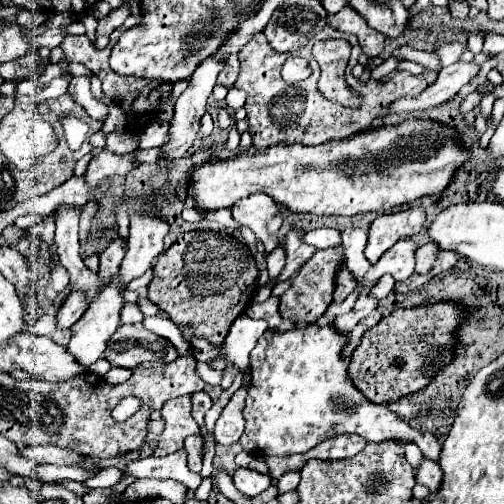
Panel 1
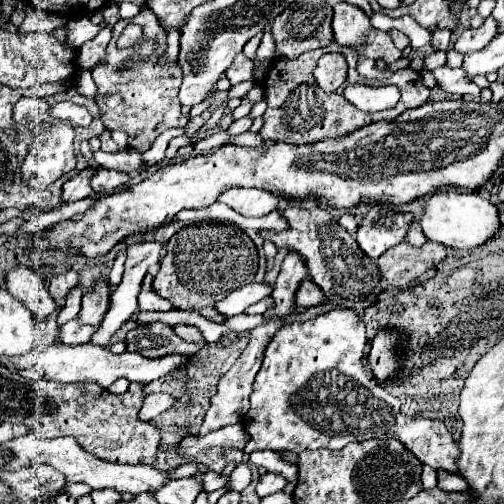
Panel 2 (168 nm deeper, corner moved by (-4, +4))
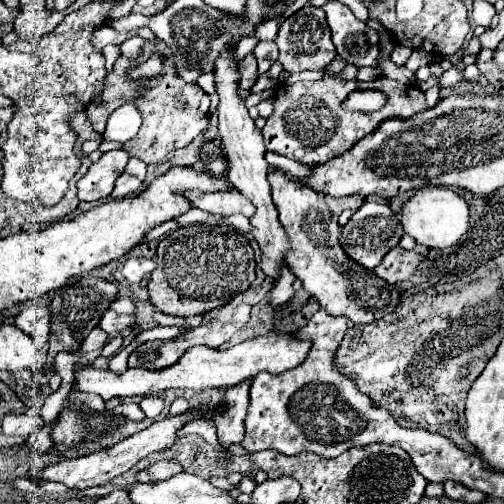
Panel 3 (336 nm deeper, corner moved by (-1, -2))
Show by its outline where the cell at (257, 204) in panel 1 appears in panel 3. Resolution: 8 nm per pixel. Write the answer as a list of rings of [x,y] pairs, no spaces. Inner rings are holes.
[[[237,189],[231,191],[217,191],[217,193],[199,193],[199,191],[189,191],[185,193],[185,197],[193,203],[193,207],[211,211],[211,213],[225,213],[225,215],[233,215],[233,213],[241,213],[247,217],[253,217],[253,203],[241,195]]]

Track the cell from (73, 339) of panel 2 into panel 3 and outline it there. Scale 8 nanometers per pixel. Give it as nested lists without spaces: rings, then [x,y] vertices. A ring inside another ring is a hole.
[[[95,327],[83,341],[81,341],[81,347],[79,347],[79,353],[87,353],[87,351],[95,351],[95,349],[101,349],[107,341],[107,333],[101,331],[99,327]]]

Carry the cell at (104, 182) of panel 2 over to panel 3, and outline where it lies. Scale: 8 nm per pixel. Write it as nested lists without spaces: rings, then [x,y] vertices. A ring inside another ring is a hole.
[[[123,173],[117,181],[115,181],[115,187],[111,191],[111,199],[121,199],[121,197],[127,197],[127,195],[133,195],[137,193],[141,187],[141,181],[137,177],[131,177],[127,173]]]

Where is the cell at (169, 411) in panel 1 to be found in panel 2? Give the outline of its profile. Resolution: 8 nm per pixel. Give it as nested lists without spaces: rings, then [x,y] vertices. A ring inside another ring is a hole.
[[[154,393],[154,395],[148,395],[144,399],[143,406],[138,413],[138,418],[141,421],[149,422],[157,415],[160,415],[164,411],[164,407],[172,407],[176,403],[174,397],[170,397],[168,393]]]

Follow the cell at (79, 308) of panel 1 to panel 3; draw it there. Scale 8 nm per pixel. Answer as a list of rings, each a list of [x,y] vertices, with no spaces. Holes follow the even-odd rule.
[[[107,309],[99,321],[99,327],[109,335],[109,337],[115,337],[115,335],[121,335],[127,327],[133,327],[135,325],[135,317],[133,315],[119,315],[115,313],[113,309]]]

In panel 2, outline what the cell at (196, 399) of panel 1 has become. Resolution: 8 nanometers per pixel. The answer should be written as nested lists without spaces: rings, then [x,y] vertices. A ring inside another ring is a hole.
[[[210,471],[208,475],[204,475],[204,483],[206,483],[206,487],[204,487],[204,491],[216,491],[216,489],[220,489],[220,487],[226,487],[228,485],[228,479],[224,479],[224,477],[220,477],[216,471]]]

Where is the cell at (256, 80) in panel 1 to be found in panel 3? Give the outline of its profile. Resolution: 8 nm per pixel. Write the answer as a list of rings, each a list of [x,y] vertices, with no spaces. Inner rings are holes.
[[[339,55],[333,59],[329,67],[323,69],[323,77],[317,81],[297,81],[293,85],[283,85],[275,89],[273,101],[275,109],[267,119],[267,125],[263,127],[263,139],[267,151],[275,151],[279,155],[285,155],[289,159],[295,159],[299,163],[325,163],[345,151],[349,151],[359,139],[369,135],[379,123],[391,119],[391,117],[411,117],[419,111],[425,111],[425,95],[417,85],[403,85],[399,81],[389,79],[387,83],[381,83],[381,79],[375,81],[361,81],[359,89],[379,89],[387,95],[393,95],[393,101],[389,101],[383,109],[375,113],[349,113],[343,111],[341,103],[343,99],[357,89],[355,79],[341,79],[341,71],[345,69],[345,59]]]

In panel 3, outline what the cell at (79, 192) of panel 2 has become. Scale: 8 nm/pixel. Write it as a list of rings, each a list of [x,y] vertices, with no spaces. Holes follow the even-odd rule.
[[[123,149],[107,151],[101,155],[97,163],[89,167],[89,171],[77,181],[79,201],[99,201],[105,199],[113,191],[115,179],[125,171],[129,155]]]

